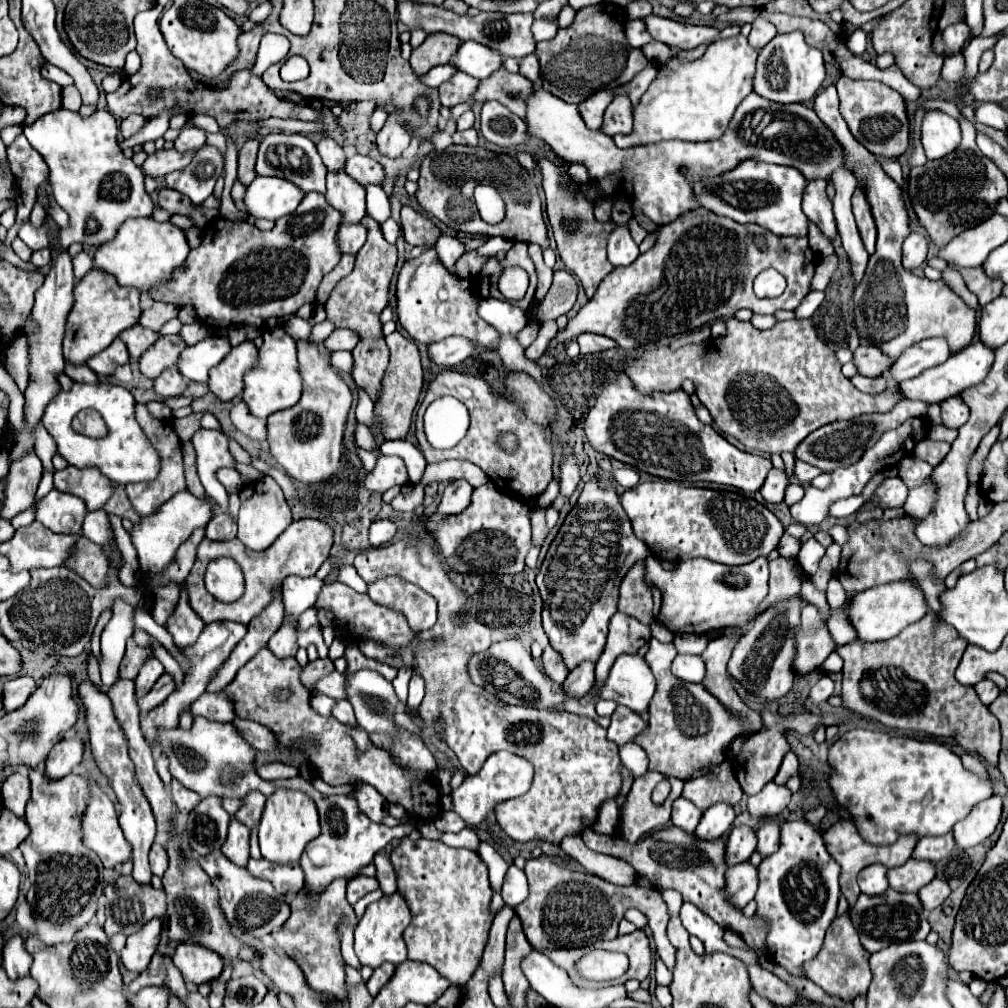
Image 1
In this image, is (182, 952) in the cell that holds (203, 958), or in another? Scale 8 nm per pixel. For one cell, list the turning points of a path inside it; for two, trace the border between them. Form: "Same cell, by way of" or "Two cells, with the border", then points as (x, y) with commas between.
Same cell, by way of (192, 948)

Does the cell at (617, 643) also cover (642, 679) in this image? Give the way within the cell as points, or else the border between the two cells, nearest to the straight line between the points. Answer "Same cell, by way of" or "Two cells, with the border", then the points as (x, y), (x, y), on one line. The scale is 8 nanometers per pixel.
Two cells, with the border (596, 691), (605, 684), (618, 656), (640, 652)

